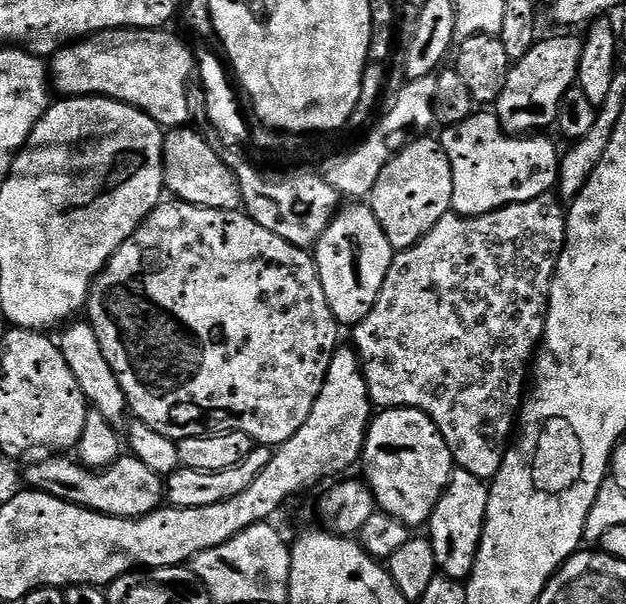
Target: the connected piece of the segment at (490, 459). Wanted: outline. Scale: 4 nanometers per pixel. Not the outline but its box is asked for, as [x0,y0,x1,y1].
[352,192,567,482]

